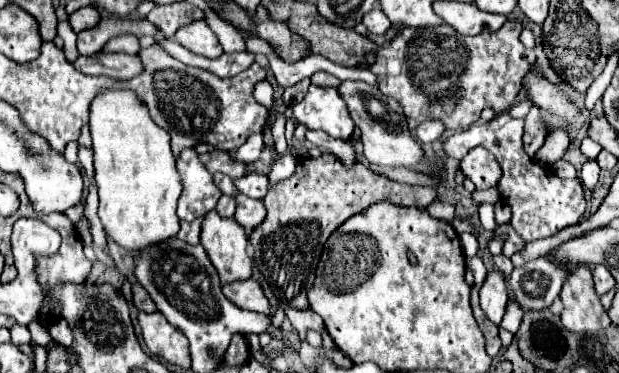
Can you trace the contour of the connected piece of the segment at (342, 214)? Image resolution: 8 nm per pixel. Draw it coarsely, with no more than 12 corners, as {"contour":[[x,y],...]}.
{"contour":[[334,154],[302,158],[250,234],[282,304],[306,310],[342,222],[380,200],[426,208],[436,188]]}

